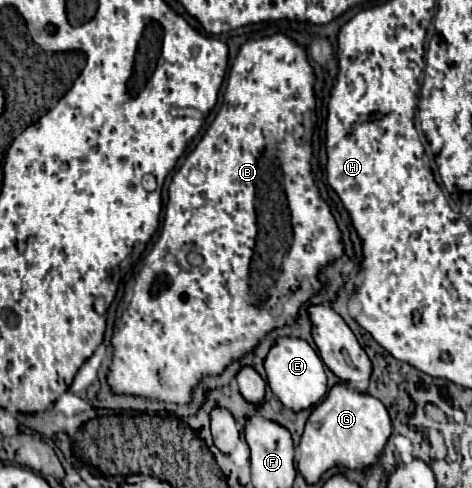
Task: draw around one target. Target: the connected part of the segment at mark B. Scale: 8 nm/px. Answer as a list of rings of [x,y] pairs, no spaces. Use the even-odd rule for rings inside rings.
[[[275,33],[269,37],[249,39],[241,45],[229,71],[227,87],[223,93],[223,105],[219,113],[215,115],[213,123],[203,133],[201,141],[185,157],[183,165],[175,171],[171,185],[167,189],[169,201],[165,205],[165,219],[163,219],[161,233],[157,241],[153,243],[153,249],[141,259],[141,265],[137,265],[133,279],[125,285],[125,297],[121,297],[117,305],[117,321],[115,321],[115,329],[111,337],[113,361],[107,373],[107,383],[113,393],[137,395],[141,399],[159,399],[165,403],[189,403],[193,399],[193,389],[199,381],[203,381],[205,377],[221,375],[233,361],[241,359],[245,353],[255,351],[267,333],[271,333],[277,327],[289,325],[289,321],[295,323],[299,319],[301,305],[305,305],[311,297],[321,293],[323,283],[319,281],[319,275],[323,273],[325,267],[329,267],[337,257],[343,255],[343,241],[341,241],[341,231],[337,227],[337,221],[331,215],[331,207],[325,201],[321,201],[319,189],[315,185],[313,169],[311,169],[311,157],[313,157],[311,135],[317,123],[313,85],[315,85],[315,73],[307,61],[307,51],[291,37],[283,33]],[[189,251],[201,251],[201,255],[205,257],[199,267],[191,267],[187,263]]]

